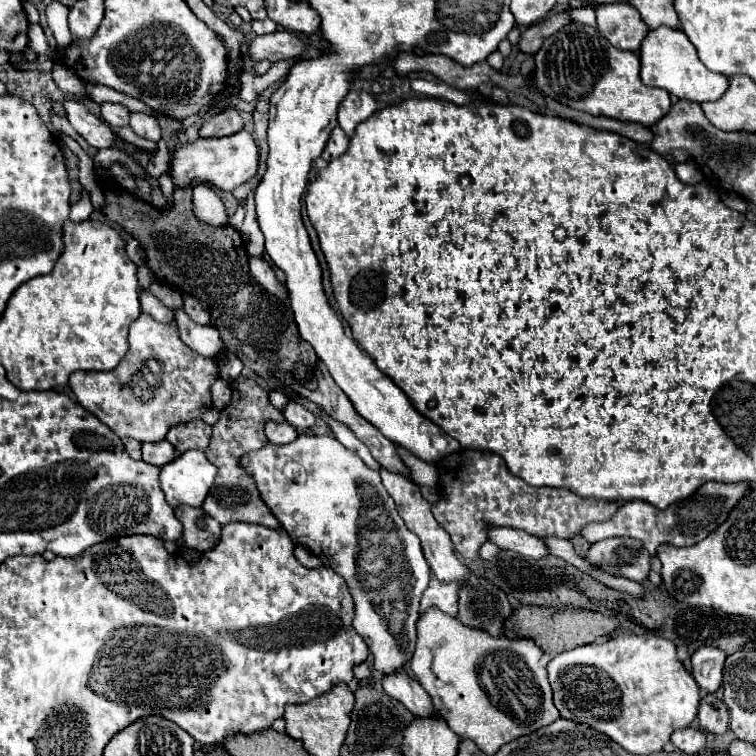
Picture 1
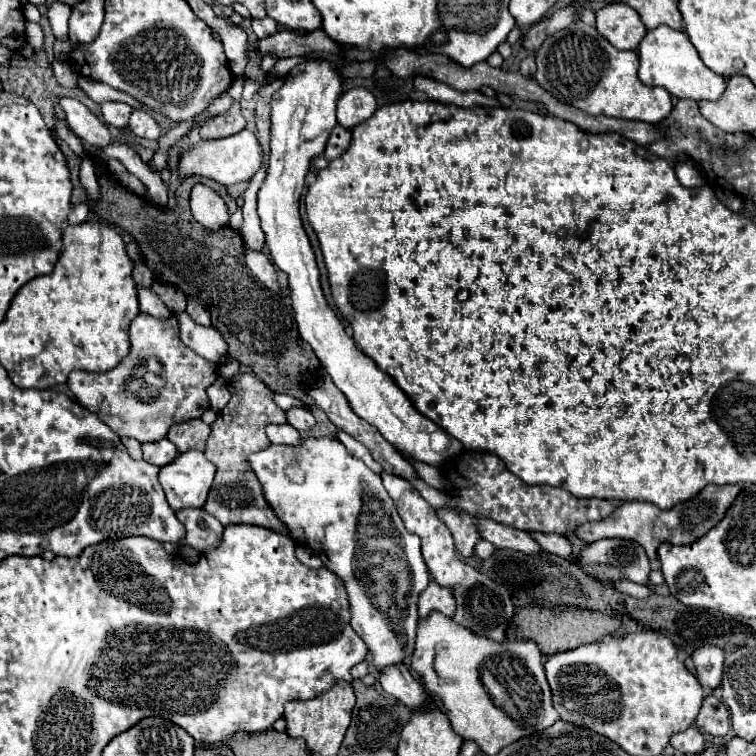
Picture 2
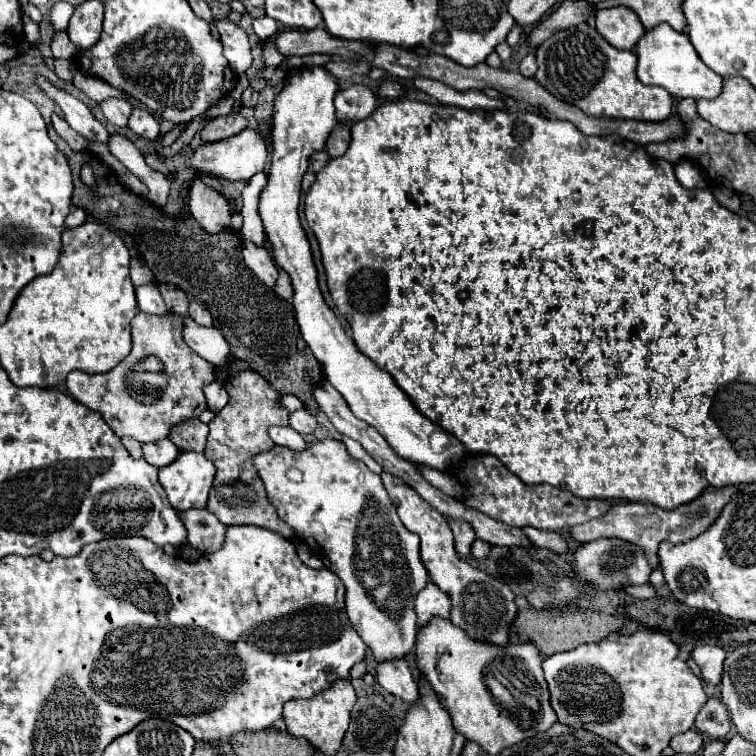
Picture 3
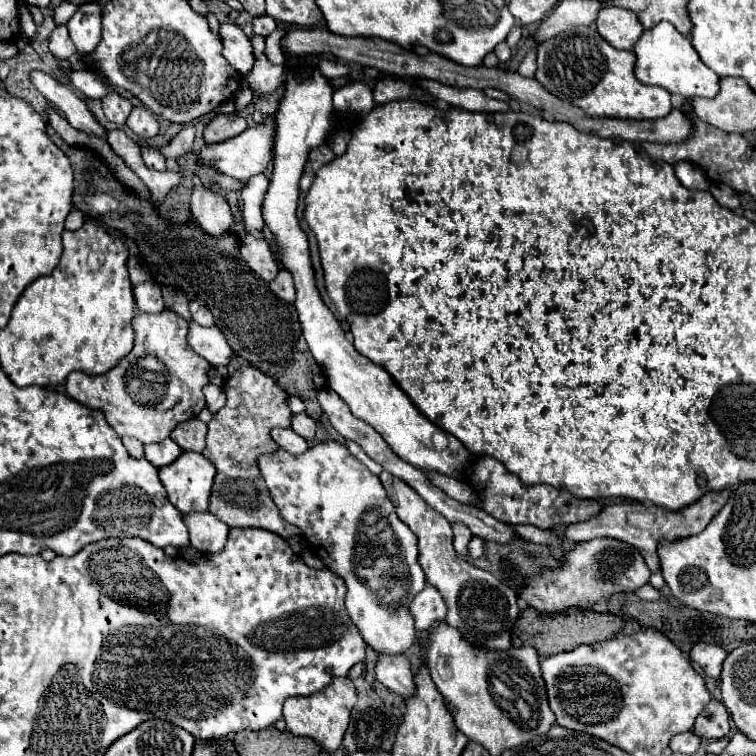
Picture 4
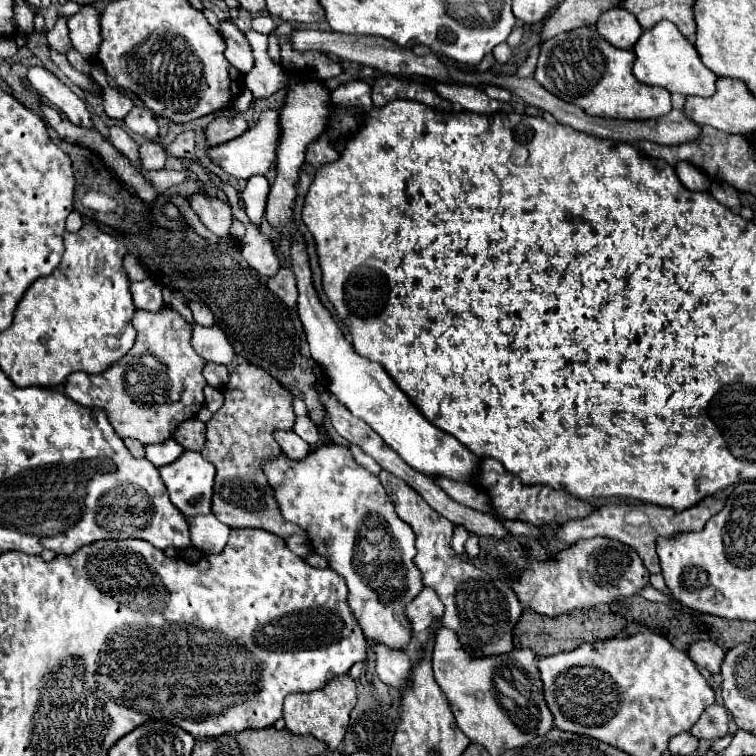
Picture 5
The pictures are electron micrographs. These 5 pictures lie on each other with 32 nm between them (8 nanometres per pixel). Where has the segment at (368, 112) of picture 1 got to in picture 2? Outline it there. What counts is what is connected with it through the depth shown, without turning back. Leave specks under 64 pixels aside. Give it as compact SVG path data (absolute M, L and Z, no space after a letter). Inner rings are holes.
M352 88L338 100L338 124L352 130L376 112L376 98L366 88Z

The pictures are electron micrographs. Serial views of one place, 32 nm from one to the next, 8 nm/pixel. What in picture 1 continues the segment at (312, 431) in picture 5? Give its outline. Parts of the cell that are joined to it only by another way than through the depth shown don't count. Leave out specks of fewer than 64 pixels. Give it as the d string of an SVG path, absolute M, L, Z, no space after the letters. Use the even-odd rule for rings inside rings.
M290 398L288 400L288 404L284 406L284 410L282 410L282 414L284 414L284 418L286 418L286 422L290 422L294 428L298 428L298 430L308 430L308 428L312 428L312 424L314 424L314 414L300 402L300 400L294 400L294 398Z

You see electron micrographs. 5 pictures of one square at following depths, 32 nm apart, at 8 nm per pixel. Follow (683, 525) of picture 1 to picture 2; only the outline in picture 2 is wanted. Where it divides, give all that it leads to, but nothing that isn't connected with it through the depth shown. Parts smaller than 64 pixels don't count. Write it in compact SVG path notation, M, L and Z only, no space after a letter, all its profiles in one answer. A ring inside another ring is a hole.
M708 484L704 486L694 498L676 504L674 508L668 510L660 510L650 502L624 502L622 506L618 506L614 510L614 514L606 520L598 520L598 522L586 522L584 526L580 526L576 530L576 534L590 542L602 540L602 538L626 538L626 540L636 540L638 544L644 546L648 558L654 562L656 560L656 550L662 542L670 542L674 546L688 546L696 540L700 540L708 530L712 530L724 516L726 510L732 506L732 502L736 500L736 496L740 494L740 486L736 484Z

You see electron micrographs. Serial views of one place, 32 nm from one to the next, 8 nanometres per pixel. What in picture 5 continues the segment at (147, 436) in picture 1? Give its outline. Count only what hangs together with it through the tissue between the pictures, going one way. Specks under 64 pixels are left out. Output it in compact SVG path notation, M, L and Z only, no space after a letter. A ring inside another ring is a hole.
M162 308L162 312L156 312L156 314L136 310L132 318L132 326L138 332L134 348L124 358L120 358L114 366L102 372L104 380L90 380L90 374L74 372L66 380L66 394L74 402L86 408L104 410L108 416L108 422L112 424L112 428L116 430L120 438L136 438L142 444L156 444L156 442L164 442L166 438L170 438L174 428L180 422L194 418L204 406L202 388L206 384L206 378L202 376L202 368L206 360L202 360L202 356L198 356L190 344L192 326L172 308Z

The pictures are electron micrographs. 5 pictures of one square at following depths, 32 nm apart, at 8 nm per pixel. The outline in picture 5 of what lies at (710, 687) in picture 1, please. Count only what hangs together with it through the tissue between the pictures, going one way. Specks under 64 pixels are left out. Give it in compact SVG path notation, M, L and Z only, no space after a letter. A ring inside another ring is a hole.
M694 642L688 650L688 656L692 658L692 662L700 668L706 668L710 674L718 674L720 672L720 664L724 660L724 650L720 646L716 646L714 642Z

